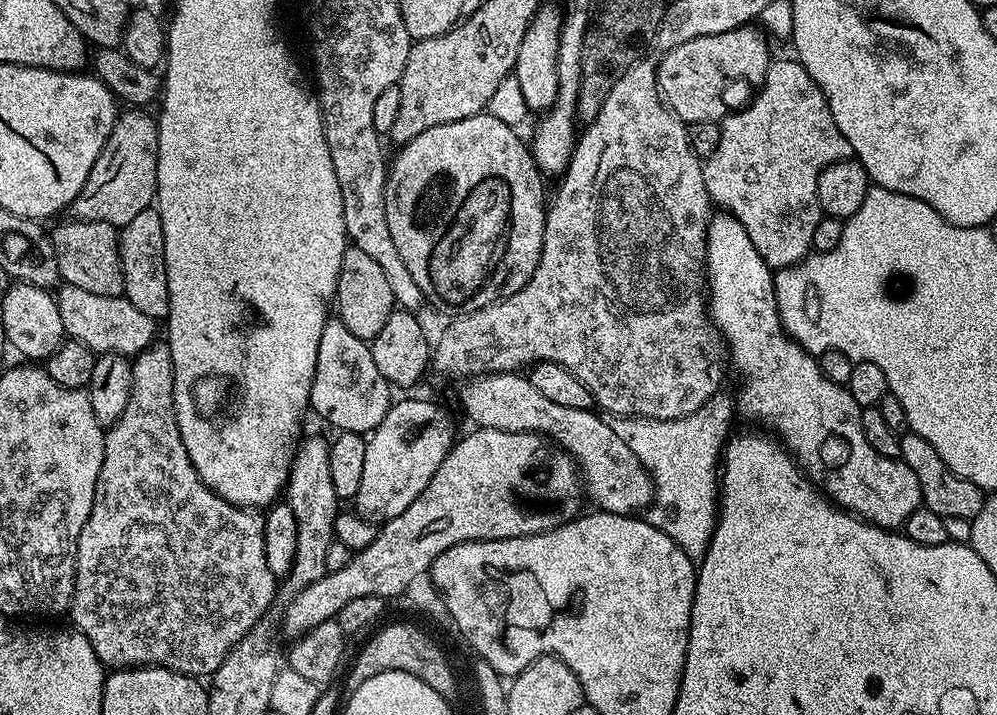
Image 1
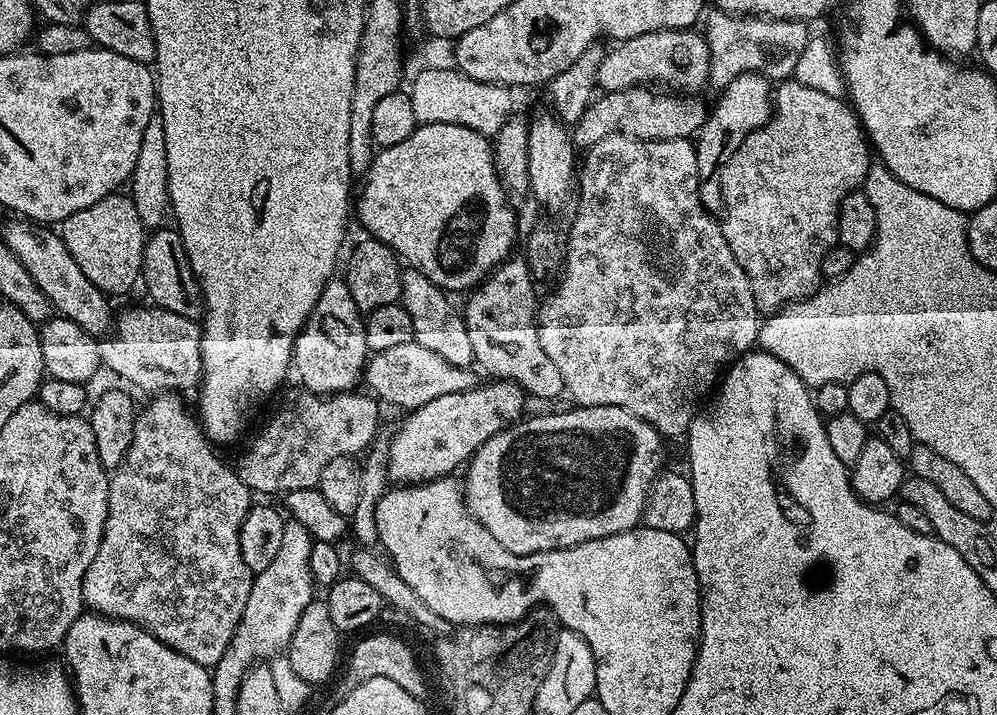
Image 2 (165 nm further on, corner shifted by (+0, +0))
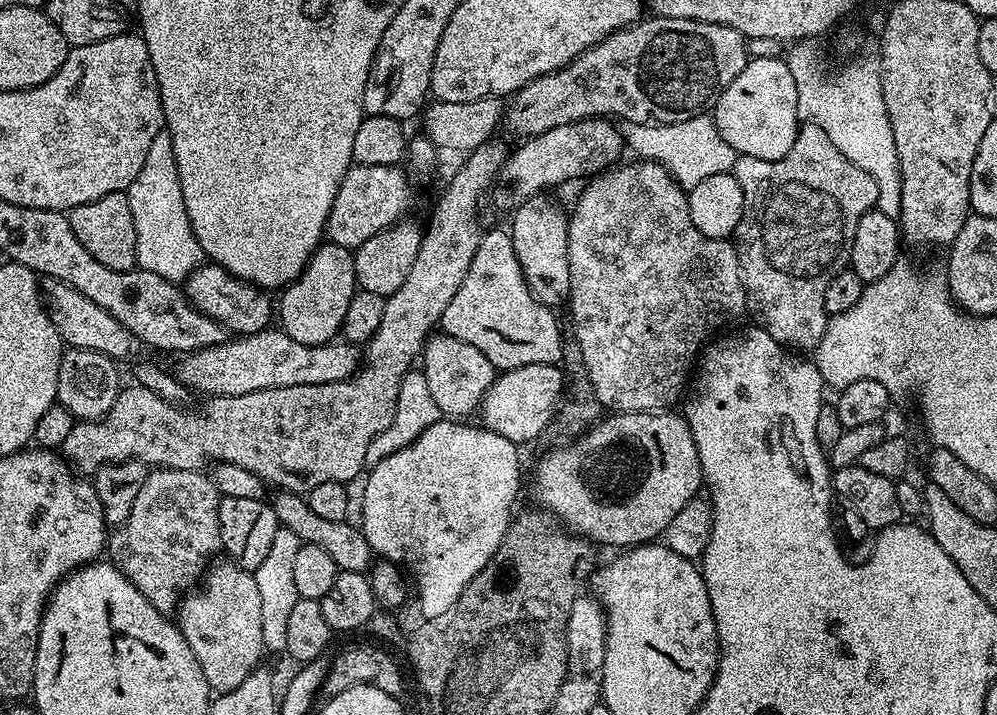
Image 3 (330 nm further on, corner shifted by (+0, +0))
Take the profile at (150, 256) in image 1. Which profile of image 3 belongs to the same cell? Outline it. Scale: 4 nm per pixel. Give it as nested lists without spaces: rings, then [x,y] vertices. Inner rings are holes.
[[[211,262],[201,263],[193,269],[183,281],[182,291],[203,316],[209,316],[213,322],[220,325],[225,333],[236,336],[249,336],[262,332],[274,320],[274,300],[267,291],[261,290],[246,280],[237,280],[231,272],[227,272],[221,264]]]

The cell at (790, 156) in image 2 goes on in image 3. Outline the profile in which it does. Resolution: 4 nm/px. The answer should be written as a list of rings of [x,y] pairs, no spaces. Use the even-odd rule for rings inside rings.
[[[818,126],[812,128],[801,127],[796,134],[796,141],[791,150],[782,157],[781,160],[760,160],[756,156],[747,154],[741,155],[734,165],[734,175],[736,181],[742,186],[745,201],[756,211],[756,216],[760,221],[756,224],[756,237],[744,236],[738,240],[738,251],[740,254],[740,272],[744,275],[744,289],[748,295],[747,311],[752,312],[752,316],[759,327],[764,328],[779,344],[783,344],[792,350],[804,350],[800,348],[815,349],[824,336],[824,331],[830,319],[828,311],[824,309],[824,299],[826,298],[826,286],[830,286],[830,278],[834,278],[837,272],[845,271],[849,267],[852,259],[852,239],[856,233],[858,222],[862,214],[873,211],[878,200],[878,185],[876,179],[863,168],[854,166],[844,157],[844,153],[839,152],[828,140],[828,136]]]

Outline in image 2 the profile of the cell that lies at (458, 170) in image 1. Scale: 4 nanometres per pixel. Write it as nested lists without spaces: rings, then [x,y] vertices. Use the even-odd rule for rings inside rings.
[[[457,124],[419,125],[414,130],[414,134],[410,134],[410,138],[406,138],[403,142],[398,142],[398,146],[381,148],[375,153],[372,165],[368,167],[367,172],[362,177],[362,183],[364,185],[361,188],[359,185],[358,195],[354,200],[354,216],[355,219],[356,216],[360,219],[361,226],[368,231],[365,233],[369,237],[381,240],[388,245],[407,267],[426,274],[426,278],[430,278],[430,282],[434,282],[449,294],[464,291],[464,293],[467,293],[483,282],[498,265],[503,264],[513,255],[512,247],[516,244],[516,212],[512,209],[514,204],[508,193],[505,192],[504,183],[500,181],[500,176],[496,173],[496,159],[492,153],[492,140],[480,132]]]

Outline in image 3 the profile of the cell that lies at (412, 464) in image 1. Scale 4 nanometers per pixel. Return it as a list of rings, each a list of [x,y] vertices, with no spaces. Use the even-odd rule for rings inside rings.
[[[531,364],[530,366],[518,366],[501,371],[496,377],[496,381],[490,386],[490,390],[484,395],[478,409],[478,416],[481,416],[483,427],[492,432],[502,434],[510,442],[518,446],[524,446],[527,440],[536,440],[543,434],[552,423],[560,401],[566,391],[566,376],[555,364]]]

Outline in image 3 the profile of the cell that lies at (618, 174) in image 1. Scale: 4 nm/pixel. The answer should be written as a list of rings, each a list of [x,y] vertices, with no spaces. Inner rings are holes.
[[[640,158],[637,161],[637,164],[621,163],[597,175],[600,176],[597,180],[590,181],[585,186],[584,193],[577,198],[576,209],[571,209],[568,222],[568,261],[572,283],[570,305],[572,304],[572,320],[576,323],[574,335],[576,341],[582,346],[582,358],[590,382],[594,386],[594,394],[598,394],[601,404],[613,413],[662,412],[671,409],[672,403],[680,395],[680,399],[685,395],[690,373],[706,341],[713,335],[711,332],[715,328],[722,327],[723,324],[730,323],[731,320],[738,319],[740,315],[745,315],[748,306],[748,295],[744,289],[744,275],[740,272],[740,254],[737,245],[728,238],[722,240],[706,238],[706,234],[702,234],[702,230],[698,230],[698,226],[694,226],[690,218],[685,189],[673,179],[668,169],[651,158]]]

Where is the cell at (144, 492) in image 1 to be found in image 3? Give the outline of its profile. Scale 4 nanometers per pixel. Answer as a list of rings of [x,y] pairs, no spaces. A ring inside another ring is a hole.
[[[157,468],[149,471],[147,478],[143,481],[142,490],[138,492],[138,499],[134,502],[134,510],[130,510],[130,518],[126,518],[124,524],[119,525],[111,533],[110,539],[106,545],[106,552],[111,563],[115,564],[116,569],[123,574],[127,580],[134,582],[134,586],[138,586],[138,590],[142,590],[145,598],[154,605],[154,607],[162,613],[172,614],[177,611],[178,605],[185,595],[187,584],[195,585],[207,573],[210,565],[213,563],[215,552],[221,551],[220,547],[220,527],[218,526],[218,506],[220,505],[220,492],[214,486],[211,475],[205,474],[200,470],[174,470],[173,468]]]

